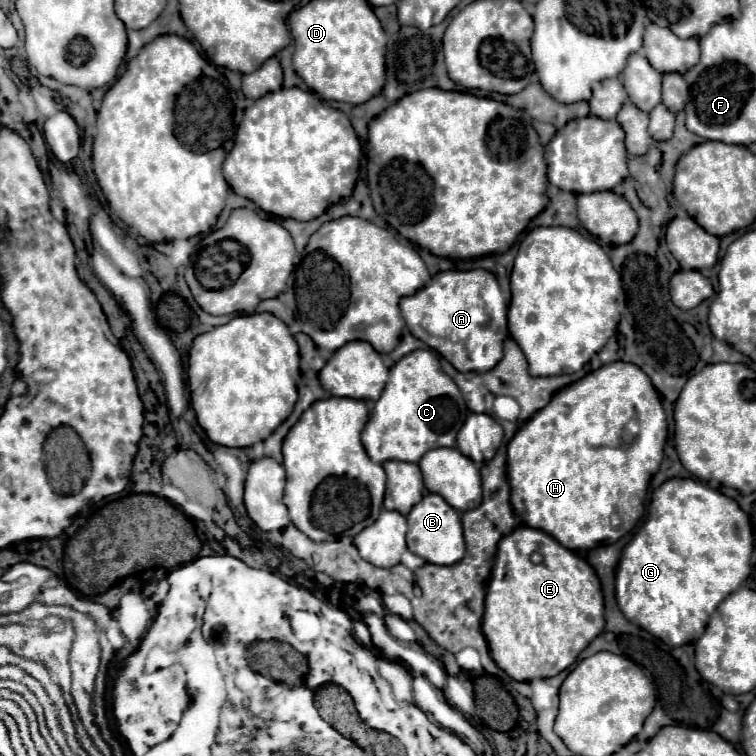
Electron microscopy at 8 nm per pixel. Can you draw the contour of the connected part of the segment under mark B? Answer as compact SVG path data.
M427 493L407 515L409 531L407 531L407 547L411 553L423 557L427 563L435 565L453 565L465 555L465 537L463 525L459 521L457 511L445 503L441 495Z

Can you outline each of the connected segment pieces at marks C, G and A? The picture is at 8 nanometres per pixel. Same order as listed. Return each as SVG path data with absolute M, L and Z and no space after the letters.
M417 349L391 367L387 385L373 407L361 433L361 441L375 463L387 459L417 463L431 447L453 447L463 419L465 401L459 387L447 373L443 373L439 357L433 351Z
M667 479L653 491L647 521L623 549L615 579L617 605L631 623L671 647L695 643L703 635L707 619L717 605L750 576L753 550L749 517L735 499L697 479Z
M441 271L415 295L401 299L401 313L411 335L435 349L457 371L489 371L503 355L507 303L491 271Z

